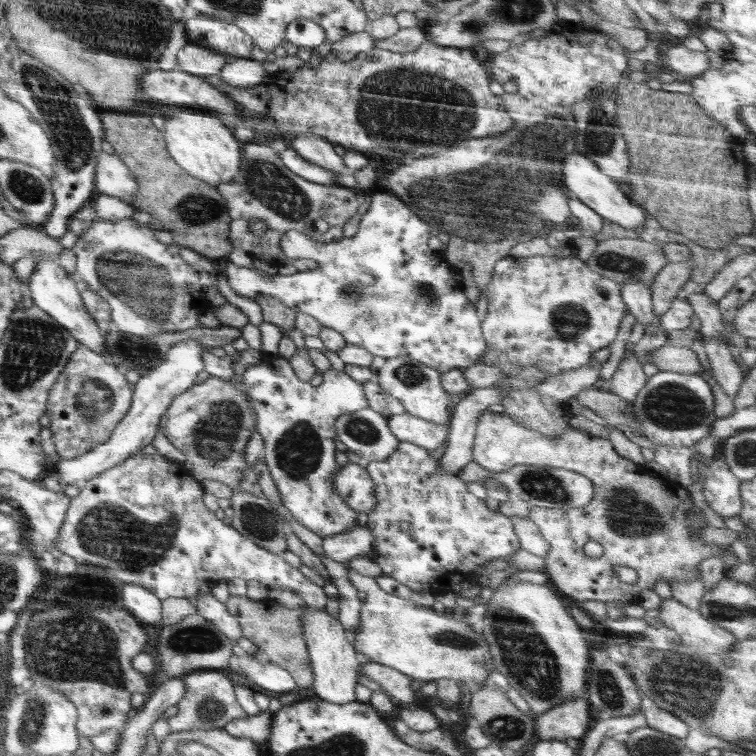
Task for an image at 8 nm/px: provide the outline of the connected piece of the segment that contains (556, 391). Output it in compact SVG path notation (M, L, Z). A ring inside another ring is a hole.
M590 361L588 366L578 370L568 370L562 374L550 376L546 381L536 385L534 392L555 398L557 401L566 402L580 391L594 386L599 380L600 362Z

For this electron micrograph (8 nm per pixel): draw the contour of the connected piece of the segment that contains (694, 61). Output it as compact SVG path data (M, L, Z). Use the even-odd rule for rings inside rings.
M683 44L674 47L662 45L661 63L677 77L698 76L710 69L708 57L704 52L690 50Z

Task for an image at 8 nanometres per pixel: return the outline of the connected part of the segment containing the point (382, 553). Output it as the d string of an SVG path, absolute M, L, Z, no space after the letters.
M400 441L400 446L396 450L396 454L388 456L386 460L376 460L374 462L365 463L365 469L375 484L374 494L376 495L377 507L373 508L368 514L367 526L371 528L373 537L375 538L375 548L370 556L377 562L386 576L396 578L397 582L407 586L414 592L423 593L444 593L445 591L453 591L454 586L462 584L465 581L474 582L476 576L475 570L482 568L482 570L490 568L489 562L494 558L501 556L512 556L518 549L521 548L517 533L514 531L512 518L505 516L503 513L491 511L486 507L485 499L478 498L475 494L468 492L468 486L462 479L457 477L456 474L446 474L439 470L440 460L434 460L428 450L423 447L411 444L410 442Z

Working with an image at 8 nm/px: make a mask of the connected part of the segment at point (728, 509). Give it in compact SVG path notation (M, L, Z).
M713 460L709 465L710 476L703 476L703 490L706 502L722 518L736 516L742 510L740 496L741 482L732 474L726 461Z

